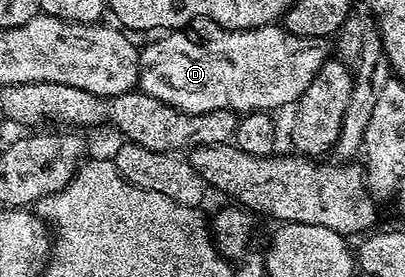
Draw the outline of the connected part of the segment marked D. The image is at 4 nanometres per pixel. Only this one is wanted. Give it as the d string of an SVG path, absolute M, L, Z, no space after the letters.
M281 24L262 25L259 29L228 29L214 31L207 41L193 41L186 31L170 31L158 35L140 53L140 89L160 99L181 113L207 113L217 109L233 109L239 115L255 111L274 111L281 105L293 106L304 95L308 83L324 63L331 60L332 45L327 38L308 39L287 33Z

